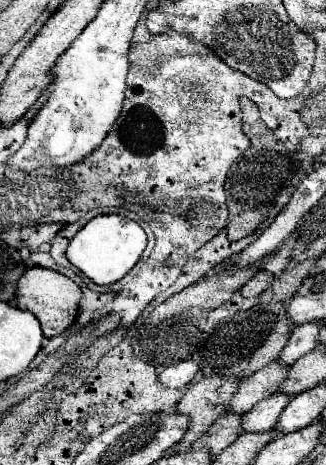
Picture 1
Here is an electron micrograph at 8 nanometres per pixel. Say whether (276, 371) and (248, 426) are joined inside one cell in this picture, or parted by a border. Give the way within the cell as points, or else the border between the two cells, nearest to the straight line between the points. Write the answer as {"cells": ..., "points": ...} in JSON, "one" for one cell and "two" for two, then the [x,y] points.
{"cells":"two","points":[[244,415],[259,402],[279,391]]}

